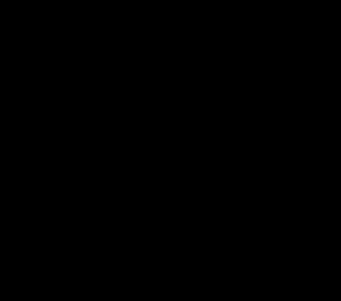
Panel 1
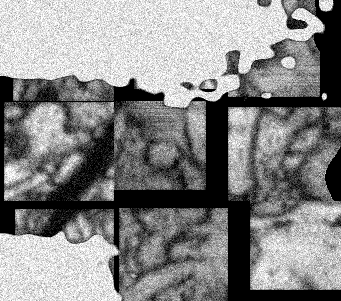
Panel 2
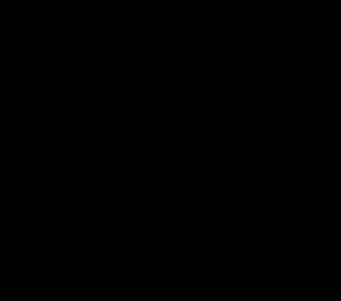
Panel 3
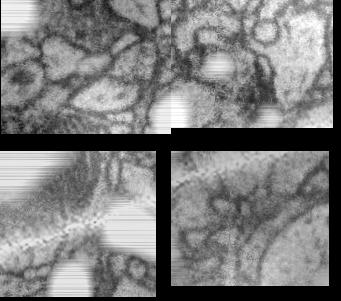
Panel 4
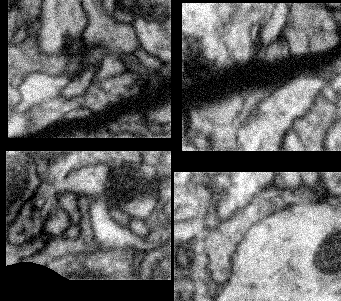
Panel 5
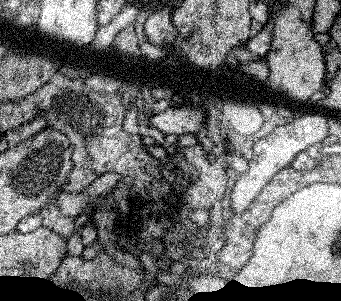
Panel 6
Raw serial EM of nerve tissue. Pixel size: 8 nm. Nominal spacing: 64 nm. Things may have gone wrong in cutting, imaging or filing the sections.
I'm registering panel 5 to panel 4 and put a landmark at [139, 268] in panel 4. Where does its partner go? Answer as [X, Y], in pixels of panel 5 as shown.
[114, 204]

